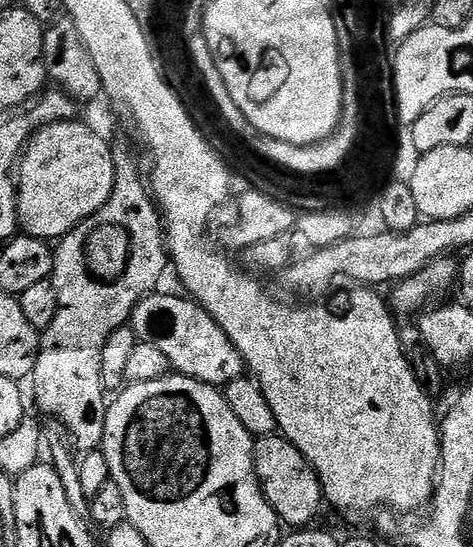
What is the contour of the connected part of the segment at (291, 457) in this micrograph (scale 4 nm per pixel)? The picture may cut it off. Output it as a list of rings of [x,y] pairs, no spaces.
[[[282,434],[260,436],[255,440],[255,473],[269,506],[273,506],[273,510],[278,514],[284,525],[292,524],[290,526],[292,529],[306,529],[310,525],[307,523],[318,514],[319,507],[324,507],[323,487],[317,478],[317,474],[311,469],[306,458],[299,453],[297,446],[289,443],[287,437]]]

